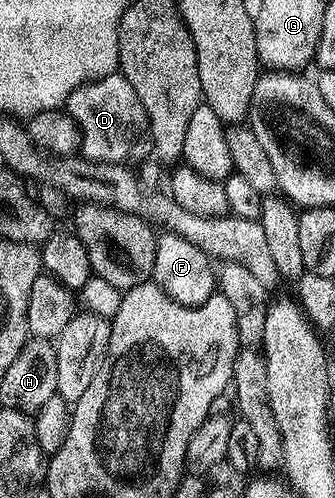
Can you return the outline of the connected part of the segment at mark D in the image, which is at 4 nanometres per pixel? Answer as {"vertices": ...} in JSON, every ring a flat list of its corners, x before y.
{"vertices":[[116,73,95,79,79,87,68,97,65,110,77,121,83,138,81,155,95,163,119,163,127,159,127,148,144,134,147,114,143,102,133,93,133,85,123,74]]}

